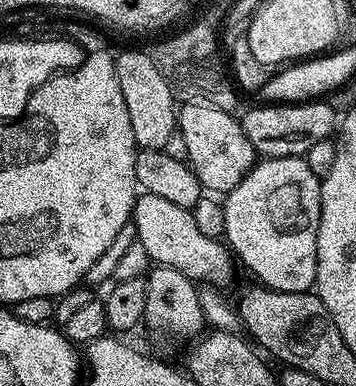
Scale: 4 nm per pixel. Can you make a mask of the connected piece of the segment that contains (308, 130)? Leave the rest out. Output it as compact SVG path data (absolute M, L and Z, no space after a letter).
M324 100L259 104L242 114L242 125L250 144L261 159L298 158L307 155L318 140L332 138L338 126L338 114Z

